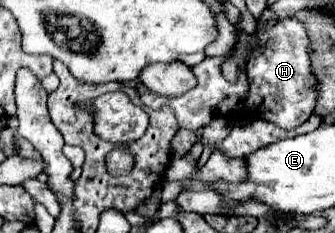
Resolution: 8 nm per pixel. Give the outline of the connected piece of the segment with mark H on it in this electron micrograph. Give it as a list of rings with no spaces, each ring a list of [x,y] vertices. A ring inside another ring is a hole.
[[[285,17],[269,31],[259,33],[259,39],[263,45],[249,59],[243,61],[239,71],[239,81],[235,85],[227,83],[225,77],[221,75],[219,67],[225,61],[225,57],[213,57],[193,67],[193,73],[199,83],[183,97],[167,99],[155,93],[145,93],[141,95],[143,103],[151,109],[169,105],[171,111],[175,111],[179,127],[191,131],[205,127],[213,119],[213,111],[215,115],[227,115],[229,111],[229,117],[233,117],[235,113],[237,117],[249,115],[249,117],[265,119],[283,129],[293,129],[305,123],[319,99],[319,91],[315,87],[317,79],[311,69],[311,45],[309,45],[307,29],[297,19]]]

